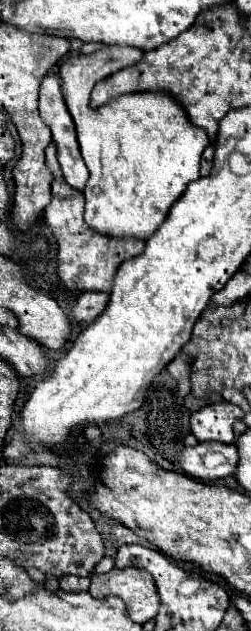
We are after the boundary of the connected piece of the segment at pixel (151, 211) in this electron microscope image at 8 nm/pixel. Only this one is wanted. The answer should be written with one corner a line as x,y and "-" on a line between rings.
105,47
105,49
95,51
95,53
91,53
91,55
71,57
71,59
67,59
67,61
61,65
61,69
59,69
59,73
61,73
61,81
63,81
63,83
61,83
61,91
63,91
63,97
65,97
67,109
69,109
71,117
73,117
73,121
75,121
75,127
77,127
77,141
79,141
79,145
81,145
83,161
85,161
89,173
91,173
91,177
89,177
89,181
87,181
87,185
85,185
85,189
83,189
83,195
85,195
85,199
87,199
87,203
85,203
85,221
87,221
87,225
89,225
91,229
95,229
95,231
99,231
99,233
103,233
103,235
107,235
107,237
149,239
149,237
155,233
155,229
163,223
163,219
167,217
171,205
173,205
173,203
183,195
183,191
187,189
187,185
189,185
191,181
199,179
199,163
201,163
201,155
203,155
205,147
209,145
207,133
205,133
203,129
191,125
189,119
187,119
187,115
185,115
185,111
177,105
177,101
171,99
171,97
165,95
165,93
153,93
153,91
147,91
147,93
121,95
121,97
117,97
115,101
109,101
109,105
99,107
97,111
89,109
89,95
91,95
93,85
95,85
99,79
105,79
105,77
109,77
111,73
115,73
115,71
119,71
119,69
123,69
123,67
129,67
131,63
137,63
141,57
143,57
143,51
133,49
133,47

